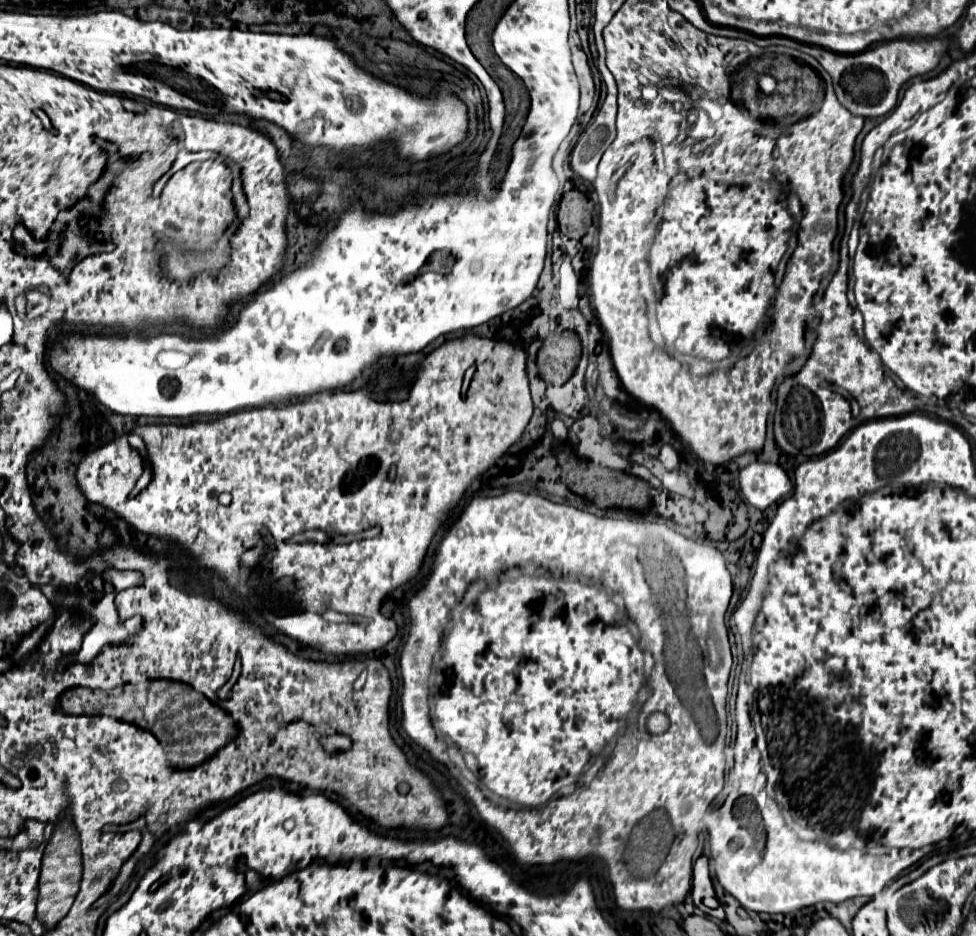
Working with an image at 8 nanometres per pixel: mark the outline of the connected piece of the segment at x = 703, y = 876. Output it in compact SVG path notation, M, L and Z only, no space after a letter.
M698 857L694 863L694 875L692 875L692 899L694 905L698 909L702 909L704 913L712 913L712 909L704 907L702 899L704 897L714 897L714 889L712 889L712 879L710 879L710 871L708 871L708 857Z

